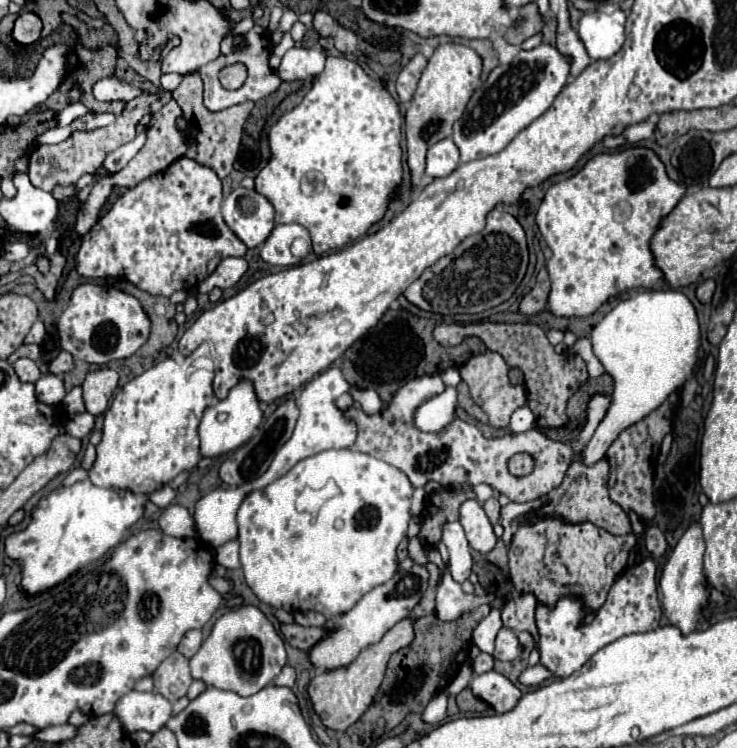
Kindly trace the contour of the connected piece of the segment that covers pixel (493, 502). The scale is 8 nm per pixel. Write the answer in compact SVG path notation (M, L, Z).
M492 497L492 499L488 499L484 503L484 511L486 511L486 515L488 515L488 519L492 523L498 523L498 519L500 519L500 503L498 503L496 497Z

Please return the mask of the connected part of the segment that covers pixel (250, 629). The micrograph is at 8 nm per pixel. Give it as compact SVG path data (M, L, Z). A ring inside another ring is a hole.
M252 605L226 611L212 627L212 633L202 643L200 651L190 659L194 679L202 679L206 685L216 689L234 691L240 697L250 697L266 685L272 685L284 665L286 649L282 637L264 613Z

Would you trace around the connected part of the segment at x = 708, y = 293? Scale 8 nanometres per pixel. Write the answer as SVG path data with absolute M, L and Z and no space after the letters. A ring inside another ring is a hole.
M704 279L704 281L698 285L698 289L696 289L696 299L698 299L702 305L710 305L710 303L712 303L714 289L716 289L714 279Z

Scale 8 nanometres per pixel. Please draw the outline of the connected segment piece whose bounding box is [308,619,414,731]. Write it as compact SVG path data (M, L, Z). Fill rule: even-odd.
M402 619L398 625L394 625L378 643L366 647L356 661L352 661L350 667L346 669L336 669L336 671L320 671L308 685L308 695L312 701L312 709L316 715L320 715L322 723L326 729L332 731L346 731L350 725L354 725L362 713L370 707L382 679L386 673L388 659L394 651L406 647L414 639L412 631L412 621Z

